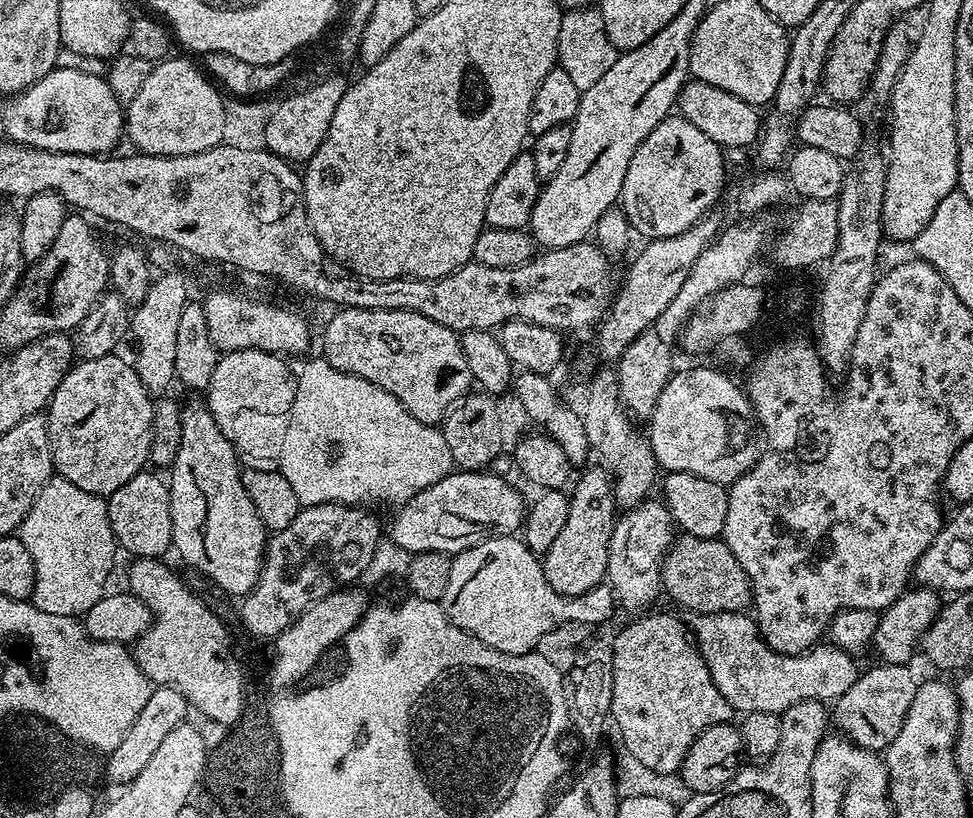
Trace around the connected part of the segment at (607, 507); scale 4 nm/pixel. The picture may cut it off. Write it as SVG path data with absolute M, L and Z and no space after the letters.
M585 467L585 472L575 477L576 485L574 480L568 497L570 514L566 518L566 526L562 526L558 538L554 538L550 550L542 556L546 582L550 582L552 589L563 596L585 596L605 579L608 570L608 551L612 528L618 519L618 505L609 473L603 467L595 467Z

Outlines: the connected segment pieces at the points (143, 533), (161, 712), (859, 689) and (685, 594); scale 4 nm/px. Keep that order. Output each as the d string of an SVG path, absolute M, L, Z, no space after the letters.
M141 470L138 474L134 474L134 478L130 478L130 482L126 482L126 486L118 486L118 490L114 490L112 495L107 497L108 501L108 513L110 514L110 526L114 530L116 535L116 543L121 549L124 548L128 552L133 552L131 555L136 558L160 558L165 554L164 551L169 551L172 548L172 515L170 514L170 494L168 493L168 484L165 481L160 481L155 476L155 471L148 472L149 470Z
M167 686L153 687L146 698L146 706L138 710L138 718L134 718L126 730L122 742L107 753L108 760L106 756L102 764L106 780L108 776L110 783L123 786L138 778L138 774L142 774L143 768L149 764L151 756L157 752L158 746L169 736L170 730L174 730L174 726L178 726L187 717L184 716L187 712L190 712L190 705L179 690Z
M877 663L877 668L869 672L861 671L851 681L850 690L834 701L830 716L841 733L852 743L871 752L880 754L887 749L894 738L898 738L898 730L906 722L906 710L910 710L910 702L914 702L914 694L918 687L918 679L911 672L908 664Z
M679 535L662 561L660 576L665 595L668 594L692 614L739 612L751 605L752 588L746 572L733 551L719 537Z

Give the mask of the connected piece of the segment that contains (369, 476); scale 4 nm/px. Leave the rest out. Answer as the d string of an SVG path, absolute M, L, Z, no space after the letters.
M323 358L312 360L304 369L299 369L296 382L297 394L294 395L292 409L289 410L284 424L286 434L282 440L281 462L278 471L284 475L286 482L290 482L294 494L298 494L300 505L358 504L361 506L376 506L372 504L393 504L393 506L399 506L410 498L414 498L414 494L426 490L426 486L434 486L434 482L446 478L448 473L453 471L454 465L450 454L450 446L446 446L443 431L431 424L420 424L418 418L414 418L414 414L410 414L406 410L406 406L402 406L402 402L398 402L398 398L394 398L394 394L390 394L362 378L352 376L348 372L339 372L337 368L330 367L328 361Z

